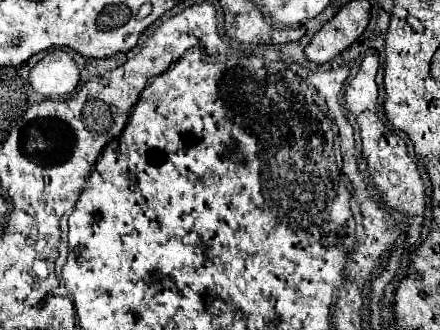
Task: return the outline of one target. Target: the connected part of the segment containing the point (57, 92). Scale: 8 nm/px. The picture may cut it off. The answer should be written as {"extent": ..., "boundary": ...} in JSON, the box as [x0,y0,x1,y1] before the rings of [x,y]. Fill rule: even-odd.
{"extent":[31,48,79,98],"boundary":[[[65,48],[51,50],[31,68],[31,86],[45,98],[71,94],[79,84],[79,66]]]}

